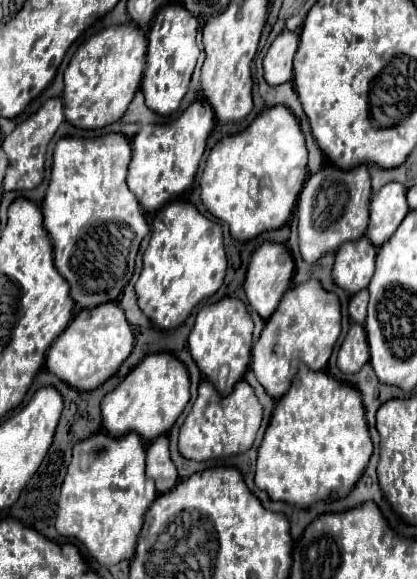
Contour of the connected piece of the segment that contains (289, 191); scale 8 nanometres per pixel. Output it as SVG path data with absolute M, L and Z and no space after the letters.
M265 109L247 129L225 135L217 141L217 145L211 149L207 157L207 165L201 175L201 201L205 209L229 225L229 231L239 241L249 241L257 237L263 231L279 229L285 225L297 205L299 191L307 179L307 149L305 149L305 137L301 133L301 125L297 125L297 119L289 109Z

